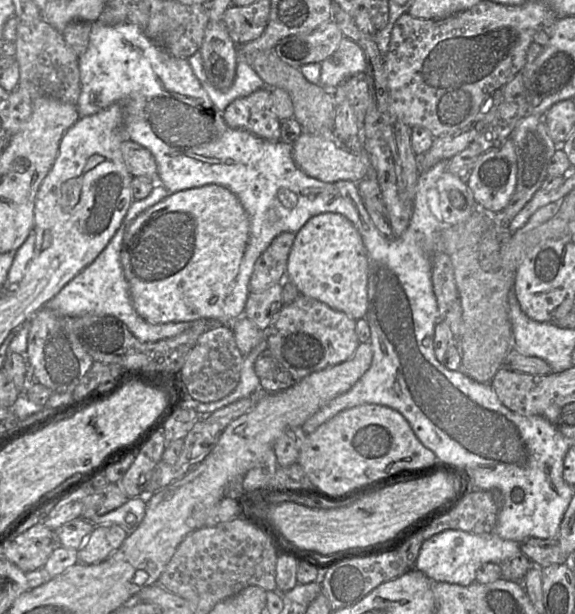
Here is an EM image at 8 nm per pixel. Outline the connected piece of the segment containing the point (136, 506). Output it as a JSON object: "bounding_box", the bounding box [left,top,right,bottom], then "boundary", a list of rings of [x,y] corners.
{"bounding_box":[86,496,147,535],"boundary":[[[147,496],[129,498],[127,502],[119,508],[86,521],[91,522],[95,526],[119,525],[125,529],[128,535],[145,516],[146,497]]]}

